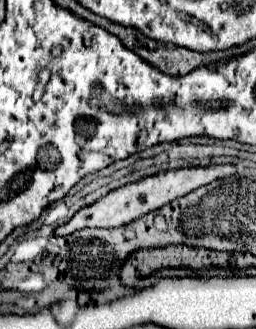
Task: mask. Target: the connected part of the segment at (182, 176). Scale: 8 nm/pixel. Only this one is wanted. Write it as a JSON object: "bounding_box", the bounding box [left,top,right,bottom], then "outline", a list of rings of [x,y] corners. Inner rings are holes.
{"bounding_box":[55,164,235,236],"outline":[[[215,164],[215,166],[205,166],[205,168],[201,168],[201,166],[197,166],[197,168],[179,168],[179,170],[167,170],[167,172],[157,172],[153,176],[145,176],[137,182],[115,188],[109,194],[105,194],[103,198],[99,198],[95,204],[81,208],[67,224],[57,226],[55,234],[57,236],[67,236],[67,234],[73,234],[75,230],[81,230],[81,228],[115,228],[115,226],[129,224],[135,218],[139,218],[139,216],[143,216],[151,210],[157,210],[157,208],[169,204],[171,200],[175,200],[179,196],[189,194],[195,188],[201,188],[201,186],[213,182],[213,180],[233,176],[233,174],[235,174],[233,164]]]}

